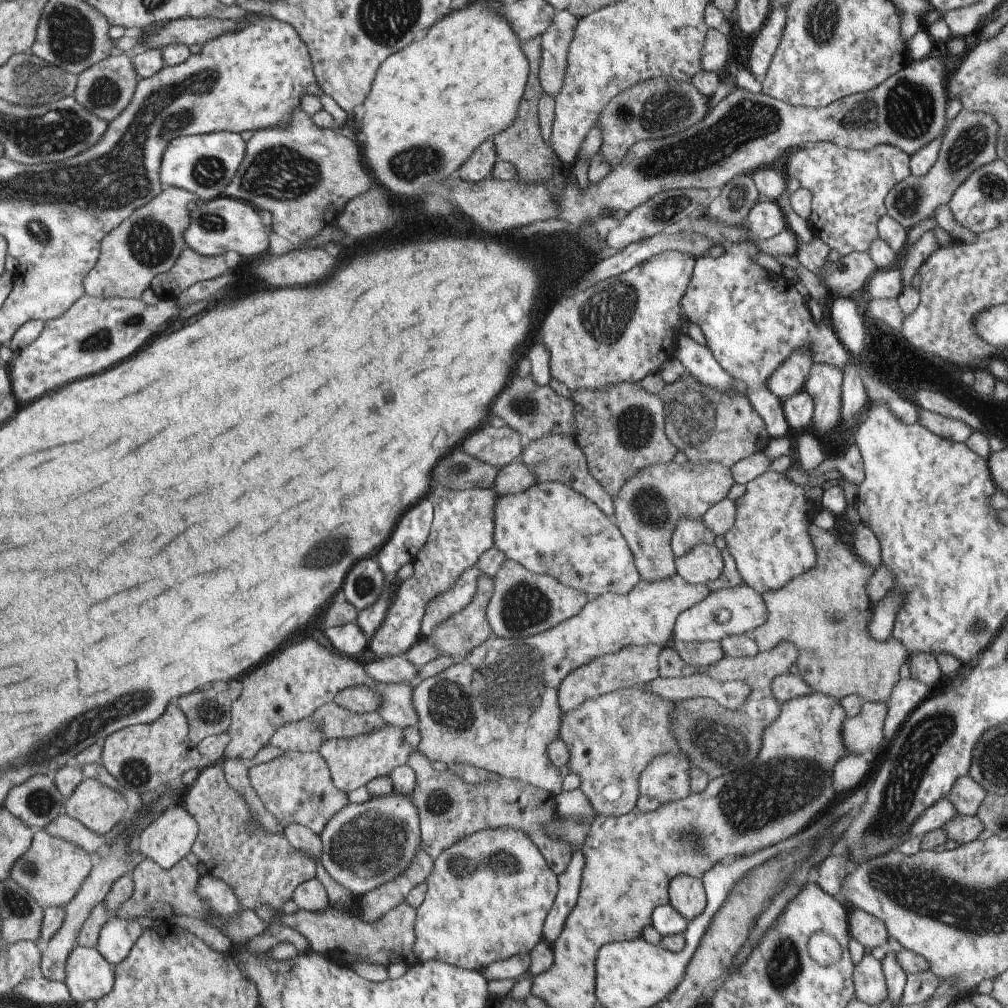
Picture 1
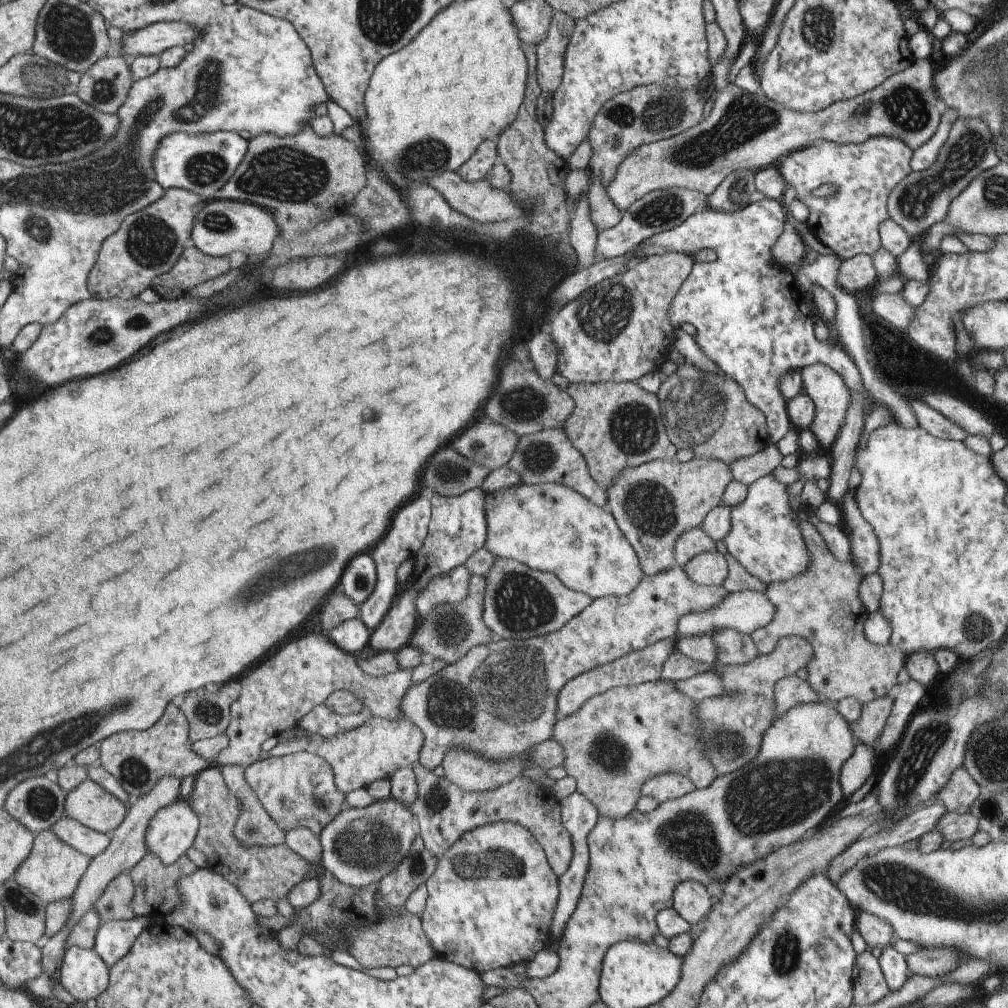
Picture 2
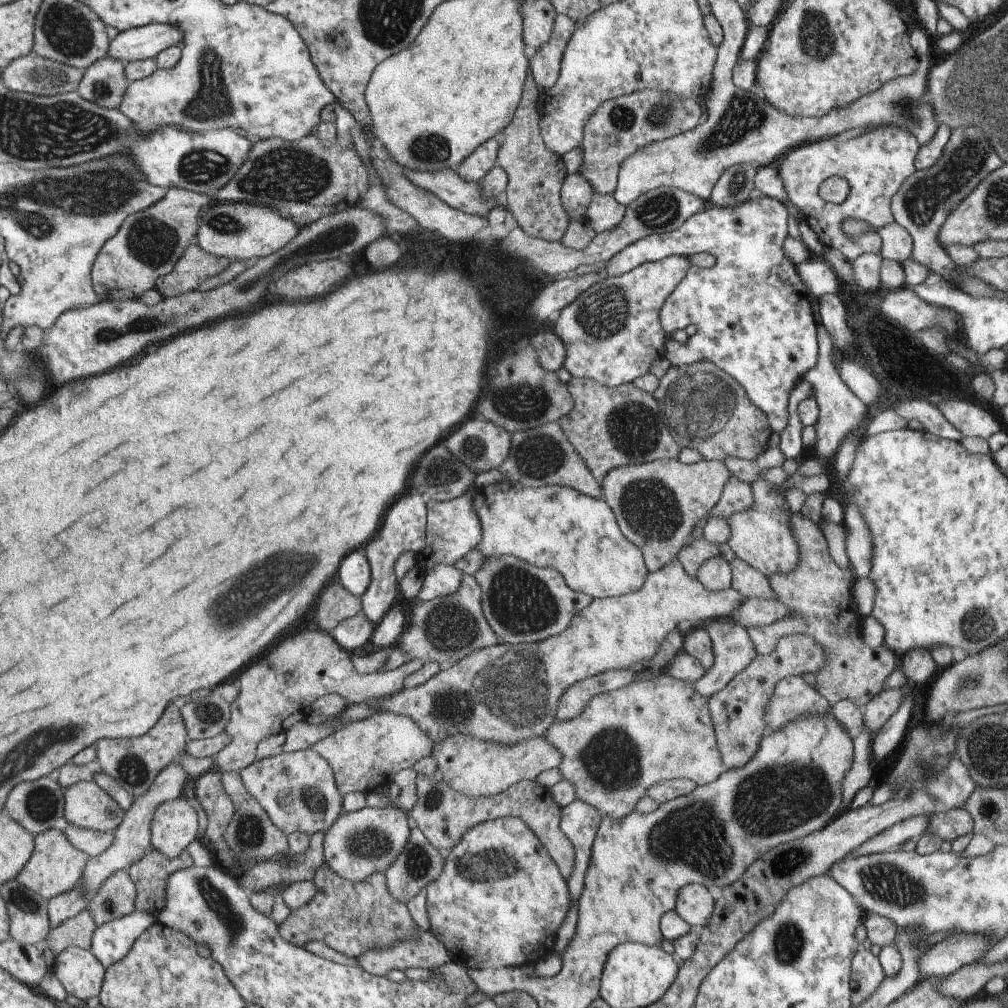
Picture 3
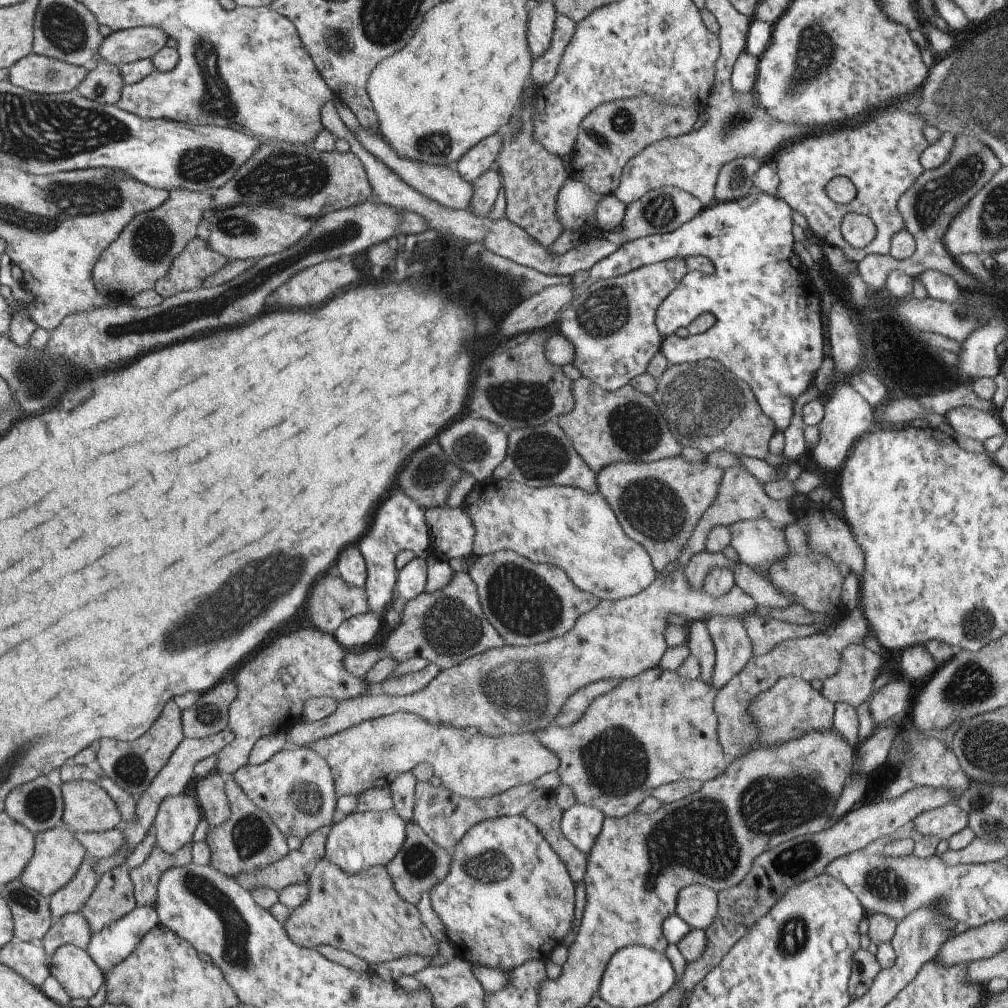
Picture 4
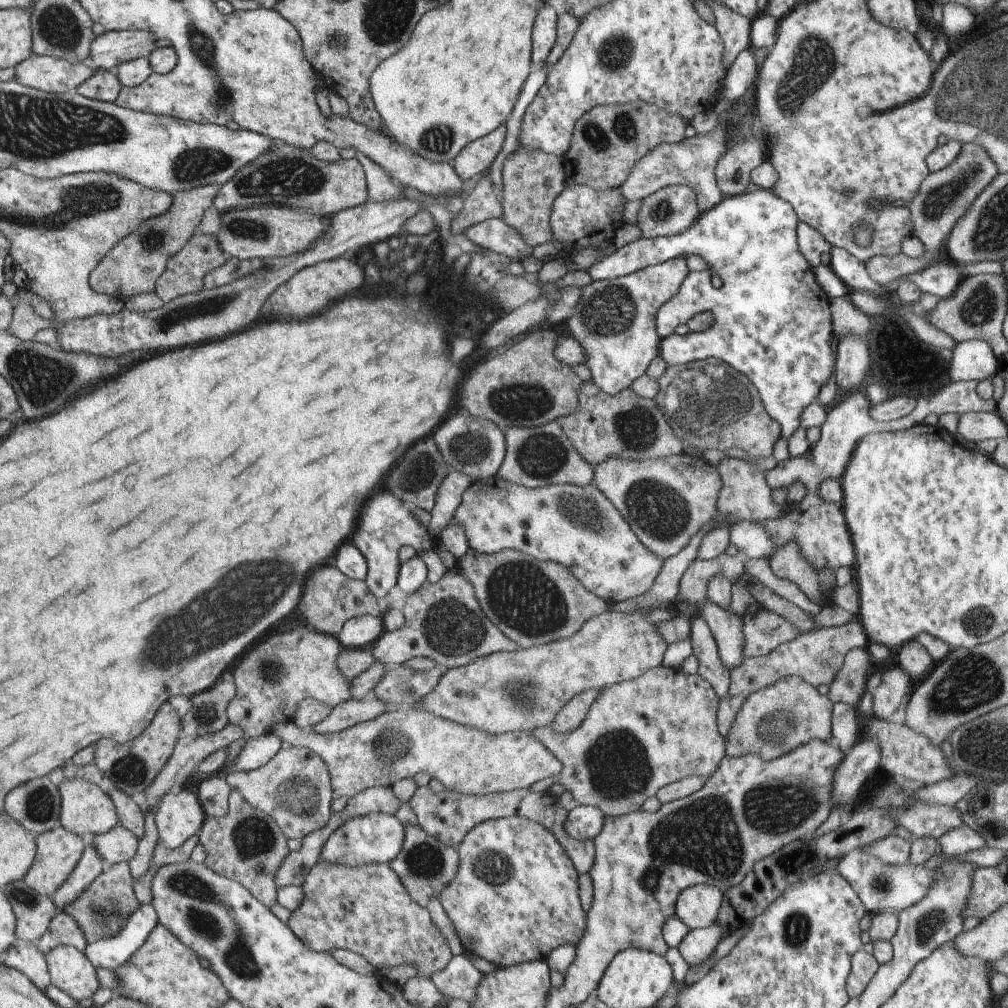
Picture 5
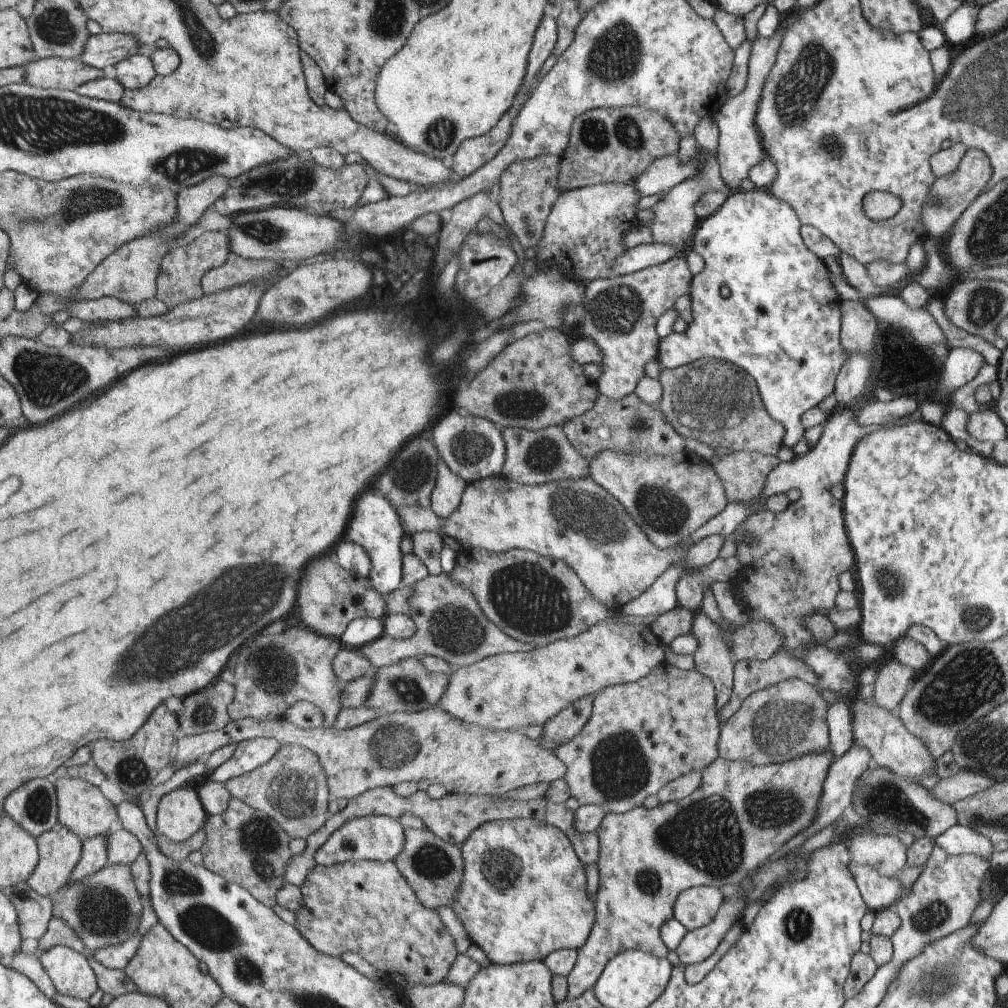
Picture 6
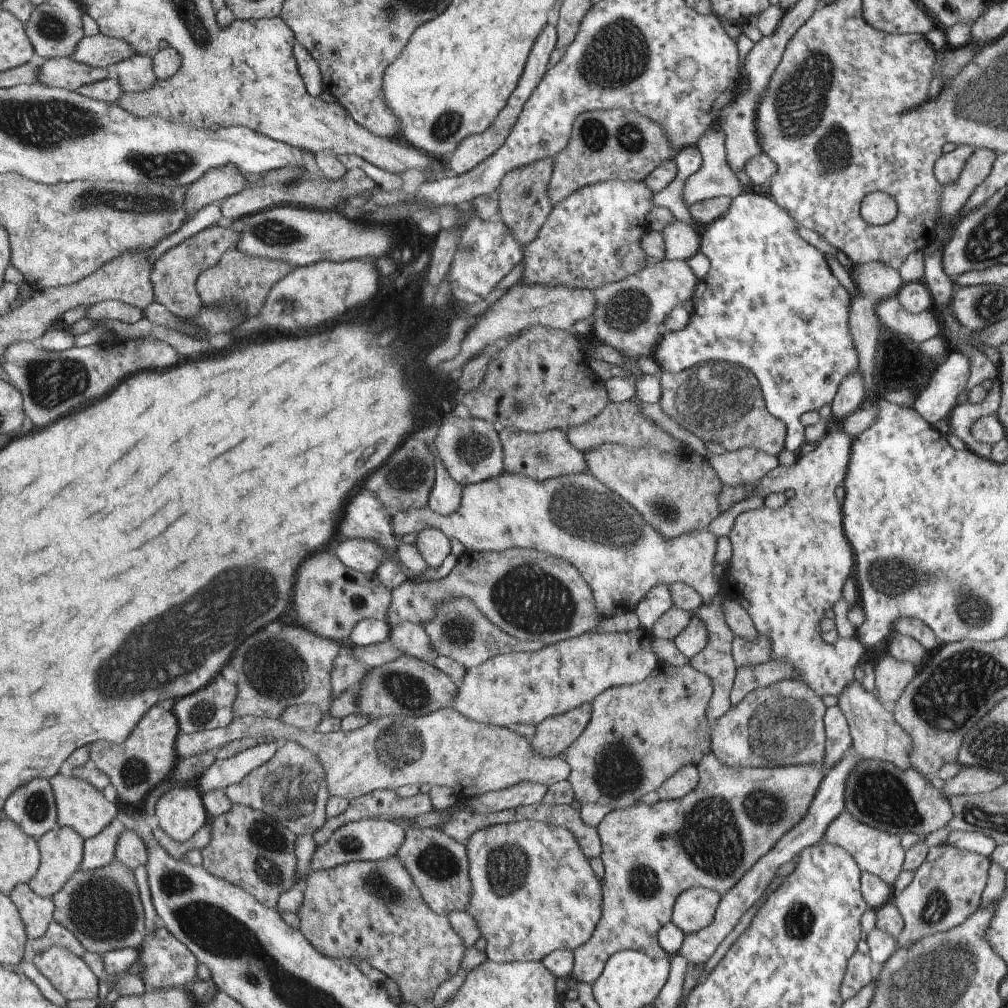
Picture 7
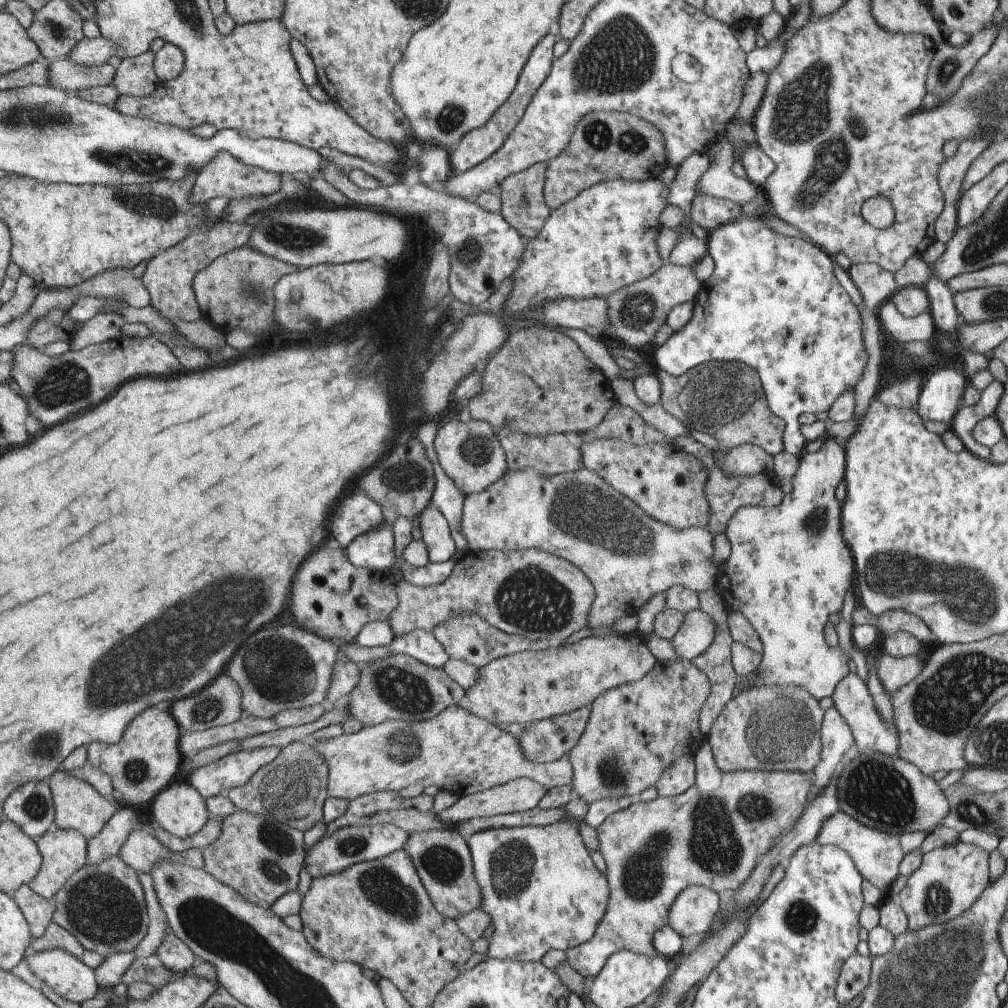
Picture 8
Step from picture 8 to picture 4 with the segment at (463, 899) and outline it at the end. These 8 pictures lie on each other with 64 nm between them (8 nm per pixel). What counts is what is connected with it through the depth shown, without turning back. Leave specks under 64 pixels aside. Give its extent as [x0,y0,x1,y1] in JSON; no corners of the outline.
[386,821,451,905]

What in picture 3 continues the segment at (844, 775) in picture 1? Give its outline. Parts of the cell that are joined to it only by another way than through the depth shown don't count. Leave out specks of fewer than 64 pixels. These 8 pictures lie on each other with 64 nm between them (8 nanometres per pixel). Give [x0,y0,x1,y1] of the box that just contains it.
[840,724,872,810]

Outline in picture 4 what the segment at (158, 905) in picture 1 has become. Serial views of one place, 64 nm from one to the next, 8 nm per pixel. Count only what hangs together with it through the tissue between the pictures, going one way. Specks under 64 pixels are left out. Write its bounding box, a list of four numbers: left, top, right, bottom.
[128,842,191,907]

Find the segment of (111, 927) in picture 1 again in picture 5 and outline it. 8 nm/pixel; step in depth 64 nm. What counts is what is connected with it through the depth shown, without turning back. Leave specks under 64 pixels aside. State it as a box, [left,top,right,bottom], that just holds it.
[83,904,158,971]

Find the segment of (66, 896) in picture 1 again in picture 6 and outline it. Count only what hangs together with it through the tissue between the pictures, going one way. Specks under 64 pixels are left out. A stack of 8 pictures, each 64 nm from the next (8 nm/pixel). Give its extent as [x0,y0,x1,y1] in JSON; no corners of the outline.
[25,826,82,897]

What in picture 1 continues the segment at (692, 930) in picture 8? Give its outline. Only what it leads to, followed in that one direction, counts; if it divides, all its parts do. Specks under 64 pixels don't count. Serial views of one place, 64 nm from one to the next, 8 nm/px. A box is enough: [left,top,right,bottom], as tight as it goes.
[668,875,706,922]

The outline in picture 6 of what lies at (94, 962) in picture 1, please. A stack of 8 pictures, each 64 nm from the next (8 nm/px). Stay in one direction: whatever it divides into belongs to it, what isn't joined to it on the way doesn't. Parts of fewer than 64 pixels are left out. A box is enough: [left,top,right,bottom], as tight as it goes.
[36,945,97,1001]

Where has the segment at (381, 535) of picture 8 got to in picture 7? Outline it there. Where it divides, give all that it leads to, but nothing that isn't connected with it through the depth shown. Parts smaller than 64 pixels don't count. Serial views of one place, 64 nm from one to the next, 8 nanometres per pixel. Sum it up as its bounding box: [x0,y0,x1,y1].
[331,539,384,573]

